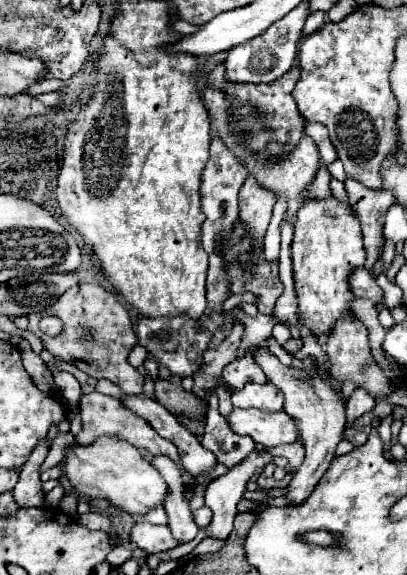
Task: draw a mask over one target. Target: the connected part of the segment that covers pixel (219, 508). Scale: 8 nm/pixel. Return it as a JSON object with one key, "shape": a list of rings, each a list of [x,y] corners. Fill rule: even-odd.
{"shape":[[[252,451],[242,463],[232,467],[224,477],[214,479],[206,489],[206,505],[212,509],[212,521],[206,529],[206,537],[226,539],[232,533],[236,517],[236,505],[246,491],[246,483],[256,469],[264,469],[272,461],[270,453]]]}

